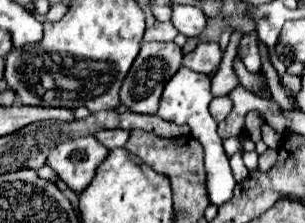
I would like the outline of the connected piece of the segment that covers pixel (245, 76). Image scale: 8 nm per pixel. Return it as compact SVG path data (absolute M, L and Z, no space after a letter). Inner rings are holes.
M238 59L234 61L234 71L236 71L238 79L240 79L240 85L242 85L244 89L248 89L250 93L262 95L262 93L268 91L266 77L264 77L262 73L250 73L250 71L246 71L244 65L242 65L242 61L238 61Z

